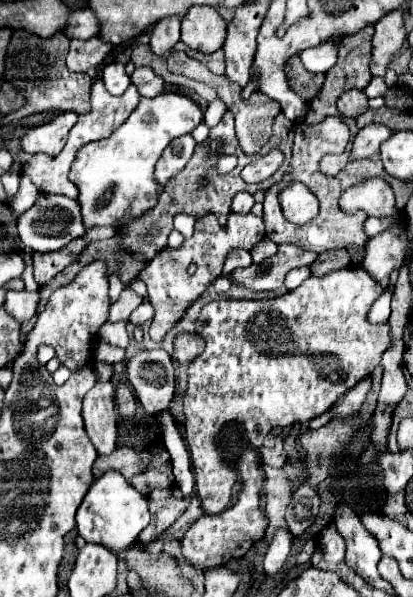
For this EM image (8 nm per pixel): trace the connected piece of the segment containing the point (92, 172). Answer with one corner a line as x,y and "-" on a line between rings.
165,91
153,99
143,97
129,119
115,129
111,137
83,145
69,171
69,179
79,187
77,201
81,205
83,223
87,227
117,227
123,221
153,209
157,205
157,181
153,177
155,163
175,137
191,133
201,121
203,111
199,105
187,95

